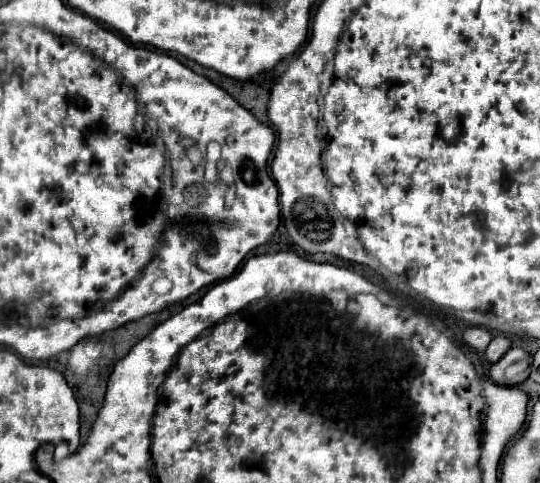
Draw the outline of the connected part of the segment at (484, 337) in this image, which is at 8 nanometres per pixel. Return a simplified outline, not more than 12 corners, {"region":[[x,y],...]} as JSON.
{"region":[[468,327],[464,341],[484,351],[494,335],[484,327]]}

